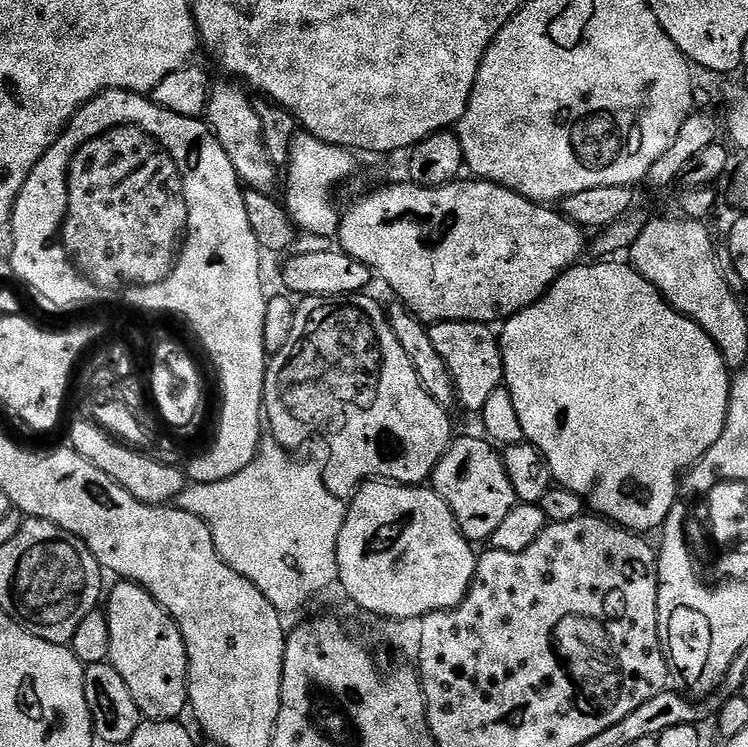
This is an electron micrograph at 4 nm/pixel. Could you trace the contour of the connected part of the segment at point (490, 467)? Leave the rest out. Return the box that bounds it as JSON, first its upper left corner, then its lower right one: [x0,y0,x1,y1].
[430,435,518,542]

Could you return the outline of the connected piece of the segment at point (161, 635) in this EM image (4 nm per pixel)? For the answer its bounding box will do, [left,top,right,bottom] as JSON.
[106,582,188,720]

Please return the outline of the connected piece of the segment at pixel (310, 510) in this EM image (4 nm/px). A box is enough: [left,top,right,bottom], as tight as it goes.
[174,443,348,614]

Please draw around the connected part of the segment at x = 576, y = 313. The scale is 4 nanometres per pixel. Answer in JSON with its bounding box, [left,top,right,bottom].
[498,262,732,534]

